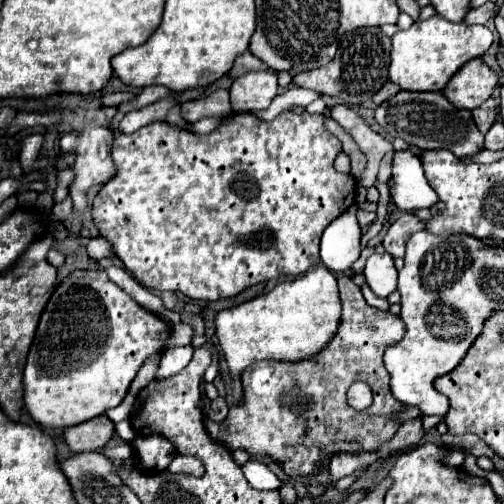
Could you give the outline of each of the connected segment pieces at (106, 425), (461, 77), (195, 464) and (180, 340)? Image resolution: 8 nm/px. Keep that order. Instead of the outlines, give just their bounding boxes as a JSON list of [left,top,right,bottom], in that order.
[[64,417,114,453],[442,59,498,109],[168,455,205,476],[168,323,192,349]]

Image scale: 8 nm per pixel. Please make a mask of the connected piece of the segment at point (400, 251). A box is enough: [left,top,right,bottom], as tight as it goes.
[382,213,424,257]

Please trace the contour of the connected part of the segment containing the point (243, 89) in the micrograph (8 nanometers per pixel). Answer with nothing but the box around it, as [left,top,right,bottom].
[230,71,278,113]

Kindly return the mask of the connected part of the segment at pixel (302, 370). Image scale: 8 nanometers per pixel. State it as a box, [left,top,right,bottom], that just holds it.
[206,275,404,477]

